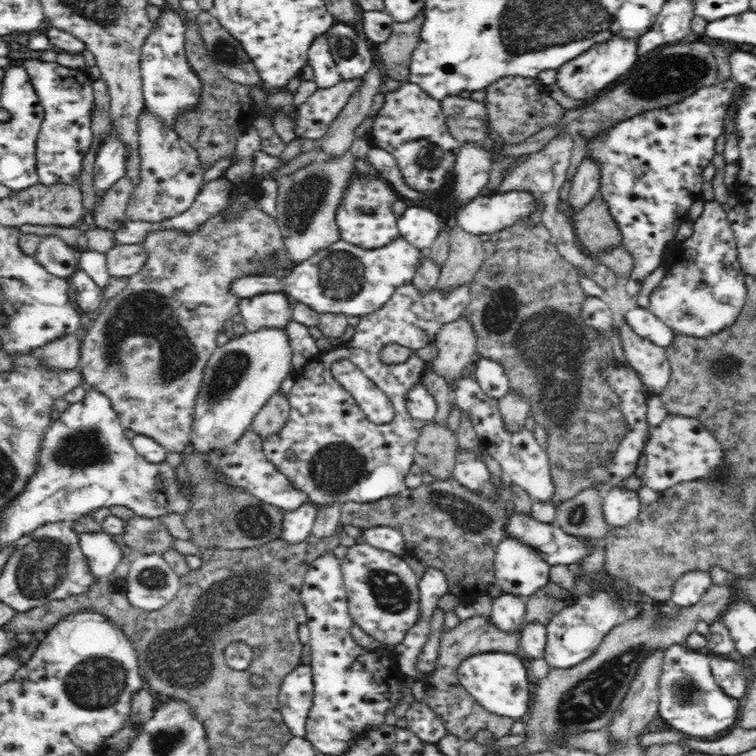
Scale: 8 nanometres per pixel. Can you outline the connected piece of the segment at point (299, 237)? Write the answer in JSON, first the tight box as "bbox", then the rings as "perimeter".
{"bbox":[274,137,372,264],"perimeter":[[[356,137],[349,151],[339,157],[332,157],[323,162],[309,163],[296,172],[281,175],[276,180],[276,213],[274,220],[285,238],[288,255],[296,264],[312,258],[324,248],[341,240],[336,223],[336,212],[344,198],[354,172],[357,172],[356,160],[367,160],[372,144],[369,139]]]}

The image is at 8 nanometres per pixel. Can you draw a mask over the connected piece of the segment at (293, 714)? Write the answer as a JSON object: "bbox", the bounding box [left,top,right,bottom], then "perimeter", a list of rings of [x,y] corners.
{"bbox":[278,664,313,737],"perimeter":[[[300,664],[283,678],[278,695],[279,711],[293,736],[305,737],[313,694],[313,672],[310,665]]]}

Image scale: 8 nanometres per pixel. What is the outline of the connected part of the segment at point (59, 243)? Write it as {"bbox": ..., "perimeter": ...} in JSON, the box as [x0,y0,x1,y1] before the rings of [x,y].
{"bbox":[34,236,80,279],"perimeter":[[[58,236],[43,238],[34,257],[46,271],[63,279],[80,269],[78,251]]]}

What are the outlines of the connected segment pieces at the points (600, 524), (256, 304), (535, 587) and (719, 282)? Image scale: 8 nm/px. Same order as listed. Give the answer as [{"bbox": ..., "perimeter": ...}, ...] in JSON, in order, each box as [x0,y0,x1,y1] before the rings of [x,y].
[{"bbox":[555,487,613,545],"perimeter":[[[596,487],[586,488],[556,508],[555,524],[565,533],[584,539],[590,545],[602,542],[613,530],[605,520],[603,500],[603,491]]]},{"bbox":[240,292,290,332],"perimeter":[[[266,292],[252,298],[241,298],[240,308],[246,330],[256,332],[263,328],[285,325],[289,319],[290,298],[282,292]]]},{"bbox":[493,536,551,599],"perimeter":[[[508,536],[496,545],[493,568],[501,592],[527,599],[548,584],[551,566],[532,545]]]},{"bbox":[647,201,748,339],"perimeter":[[[718,201],[704,203],[701,215],[693,222],[693,230],[692,236],[681,242],[681,255],[673,258],[670,270],[650,294],[647,309],[675,334],[704,339],[736,323],[747,300],[744,278],[748,274],[740,265],[736,236]]]}]

